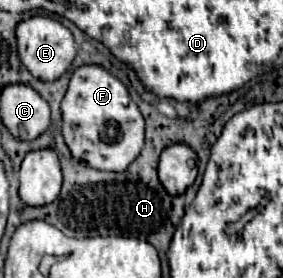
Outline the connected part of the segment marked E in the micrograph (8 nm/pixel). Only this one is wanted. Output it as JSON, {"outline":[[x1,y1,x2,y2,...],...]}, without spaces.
{"outline":[[32,16,28,20,22,20,16,26,16,38,18,38,18,54,22,64,30,70,32,76,40,80,60,78,70,68,76,56,76,44,72,32,64,24,48,16]]}

